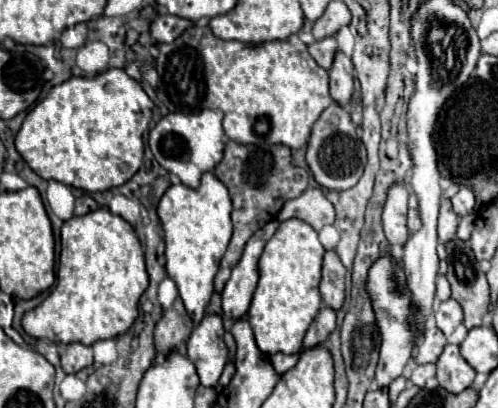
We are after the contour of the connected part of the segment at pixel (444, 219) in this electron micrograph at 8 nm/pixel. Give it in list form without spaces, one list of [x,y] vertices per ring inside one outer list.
[[[443,198],[443,200],[441,200],[441,210],[439,210],[439,226],[437,226],[439,238],[441,238],[443,242],[453,240],[453,238],[455,238],[457,224],[459,224],[459,216],[453,212],[451,200],[449,200],[449,198]]]

